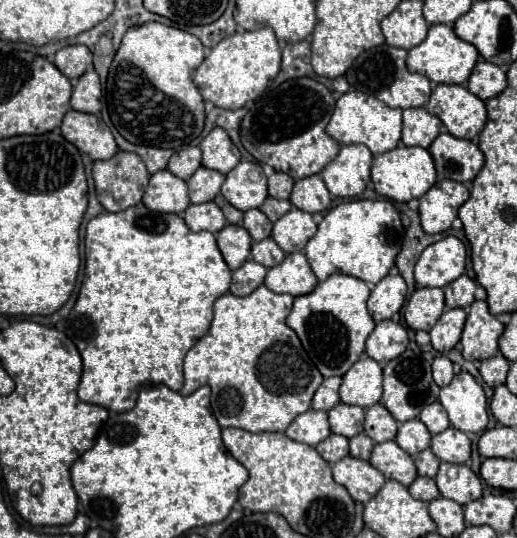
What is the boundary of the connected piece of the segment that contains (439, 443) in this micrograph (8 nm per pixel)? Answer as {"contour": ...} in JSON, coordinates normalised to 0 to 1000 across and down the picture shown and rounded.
{"contour":[[[868,792],[834,818],[834,836],[853,859],[899,862],[911,851],[911,818],[899,803]]]}

